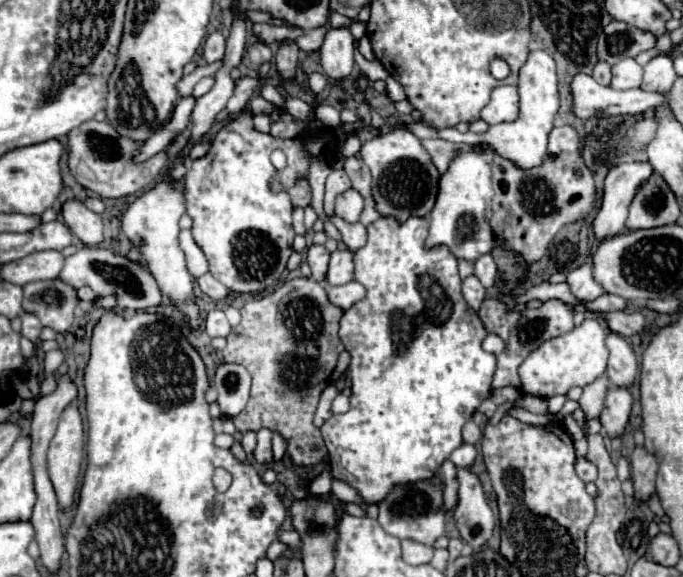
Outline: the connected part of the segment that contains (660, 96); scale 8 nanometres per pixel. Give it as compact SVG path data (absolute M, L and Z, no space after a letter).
M576 75L572 81L574 95L574 113L580 119L588 119L598 111L606 115L640 115L646 111L660 109L666 101L664 93L644 91L644 89L628 89L616 91L610 87L598 85L590 75Z

